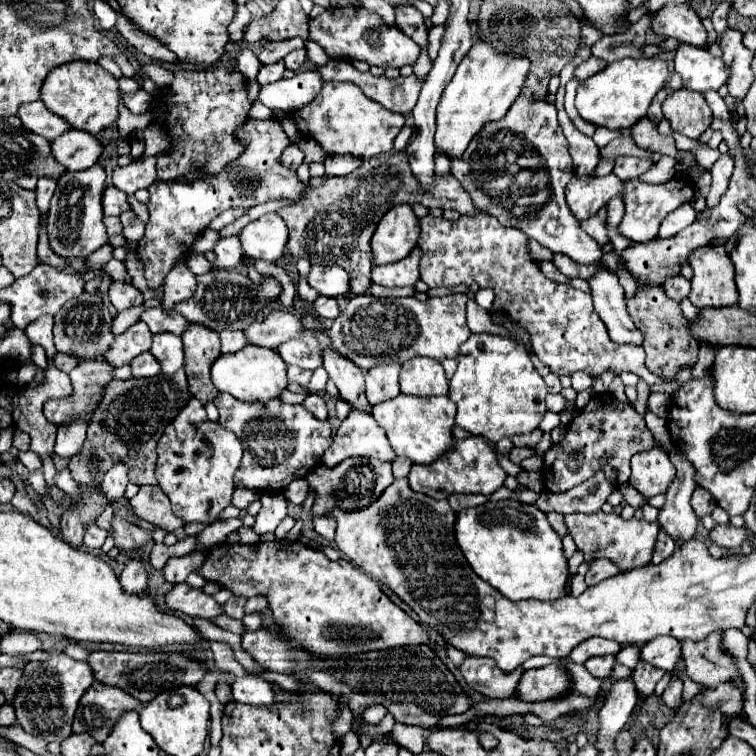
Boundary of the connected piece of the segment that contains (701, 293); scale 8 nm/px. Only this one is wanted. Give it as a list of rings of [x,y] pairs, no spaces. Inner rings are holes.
[[[706,244],[704,248],[696,248],[690,254],[690,268],[692,268],[694,276],[692,276],[692,290],[690,290],[688,300],[696,308],[736,306],[738,292],[736,292],[736,284],[734,284],[734,264],[722,244]]]

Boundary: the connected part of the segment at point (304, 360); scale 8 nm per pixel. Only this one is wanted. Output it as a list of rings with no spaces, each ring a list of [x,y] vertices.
[[[306,330],[304,336],[298,340],[280,344],[278,354],[284,362],[300,366],[304,370],[316,370],[318,366],[322,366],[322,350],[310,330]]]

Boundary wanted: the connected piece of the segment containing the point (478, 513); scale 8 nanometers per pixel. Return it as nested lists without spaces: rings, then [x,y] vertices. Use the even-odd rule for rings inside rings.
[[[508,498],[458,512],[456,540],[472,570],[510,600],[556,600],[570,594],[572,576],[562,538],[538,506]]]

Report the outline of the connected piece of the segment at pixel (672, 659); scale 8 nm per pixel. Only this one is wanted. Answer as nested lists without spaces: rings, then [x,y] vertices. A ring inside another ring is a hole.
[[[658,636],[656,640],[650,640],[642,648],[640,656],[656,668],[672,672],[676,666],[676,660],[680,660],[682,656],[682,646],[680,646],[680,640],[672,636]]]

